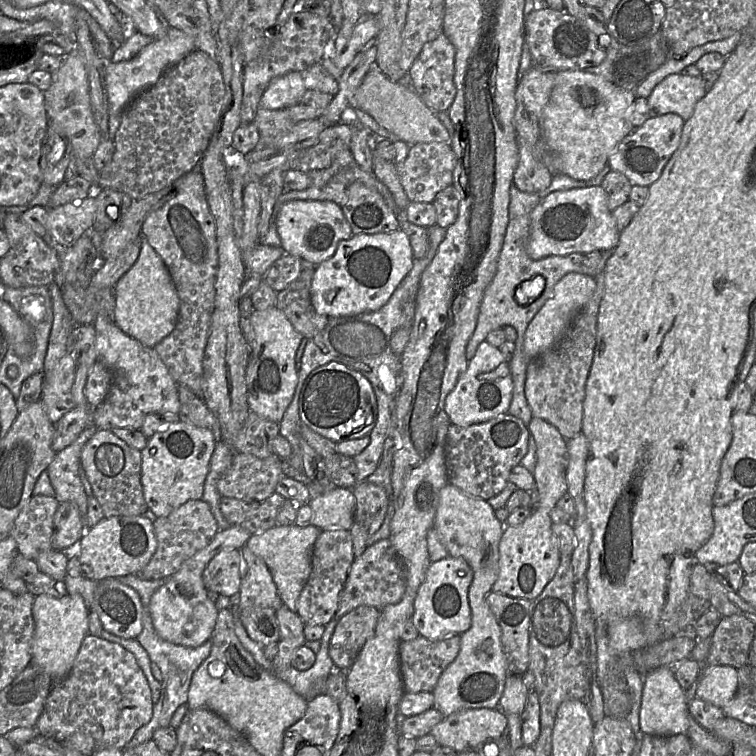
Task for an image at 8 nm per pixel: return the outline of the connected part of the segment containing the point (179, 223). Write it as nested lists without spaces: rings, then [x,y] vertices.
[[[195,167],[177,179],[175,195],[161,207],[148,214],[141,228],[144,236],[165,263],[179,297],[179,314],[173,331],[153,348],[167,367],[176,384],[184,385],[202,398],[204,351],[209,335],[211,316],[215,302],[215,282],[218,270],[216,225],[210,211],[200,167]]]

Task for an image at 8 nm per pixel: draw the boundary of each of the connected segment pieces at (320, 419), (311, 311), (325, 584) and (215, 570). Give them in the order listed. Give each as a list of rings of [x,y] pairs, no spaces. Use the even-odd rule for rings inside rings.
[[[336,361],[313,370],[305,379],[299,398],[301,423],[335,443],[369,435],[376,411],[376,397],[369,380],[359,371]]]
[[[315,268],[304,269],[284,290],[278,292],[275,305],[284,312],[295,330],[304,338],[311,339],[328,322],[311,304],[310,289]]]
[[[343,529],[320,531],[312,551],[311,572],[296,603],[295,613],[304,625],[325,626],[333,619],[354,559],[353,542],[349,531]]]
[[[239,549],[217,554],[203,571],[202,579],[207,591],[226,597],[236,597],[244,575],[244,561]]]

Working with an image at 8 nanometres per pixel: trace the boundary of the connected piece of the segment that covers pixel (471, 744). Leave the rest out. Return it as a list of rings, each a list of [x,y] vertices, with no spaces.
[[[499,708],[463,709],[435,725],[430,735],[439,746],[463,752],[501,738],[506,725],[507,717]]]

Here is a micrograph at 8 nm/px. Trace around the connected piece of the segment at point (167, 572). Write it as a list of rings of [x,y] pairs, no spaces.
[[[189,500],[166,517],[157,518],[153,522],[157,540],[157,549],[147,566],[140,571],[138,577],[147,580],[166,580],[176,573],[181,565],[205,548],[213,539],[218,526],[209,505],[200,500]]]

